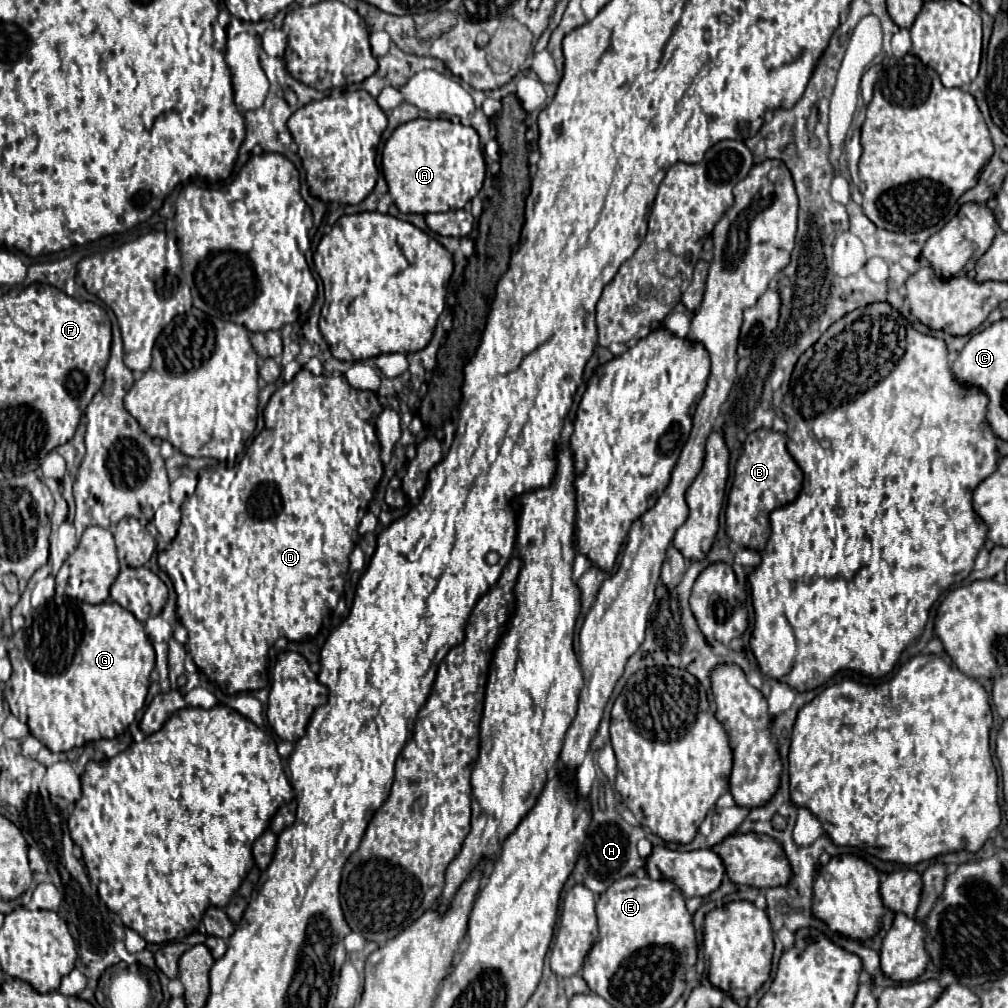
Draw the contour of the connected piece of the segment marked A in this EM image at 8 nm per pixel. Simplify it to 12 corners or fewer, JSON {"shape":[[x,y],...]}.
{"shape":[[400,125],[382,151],[402,213],[462,209],[486,175],[478,133]]}

